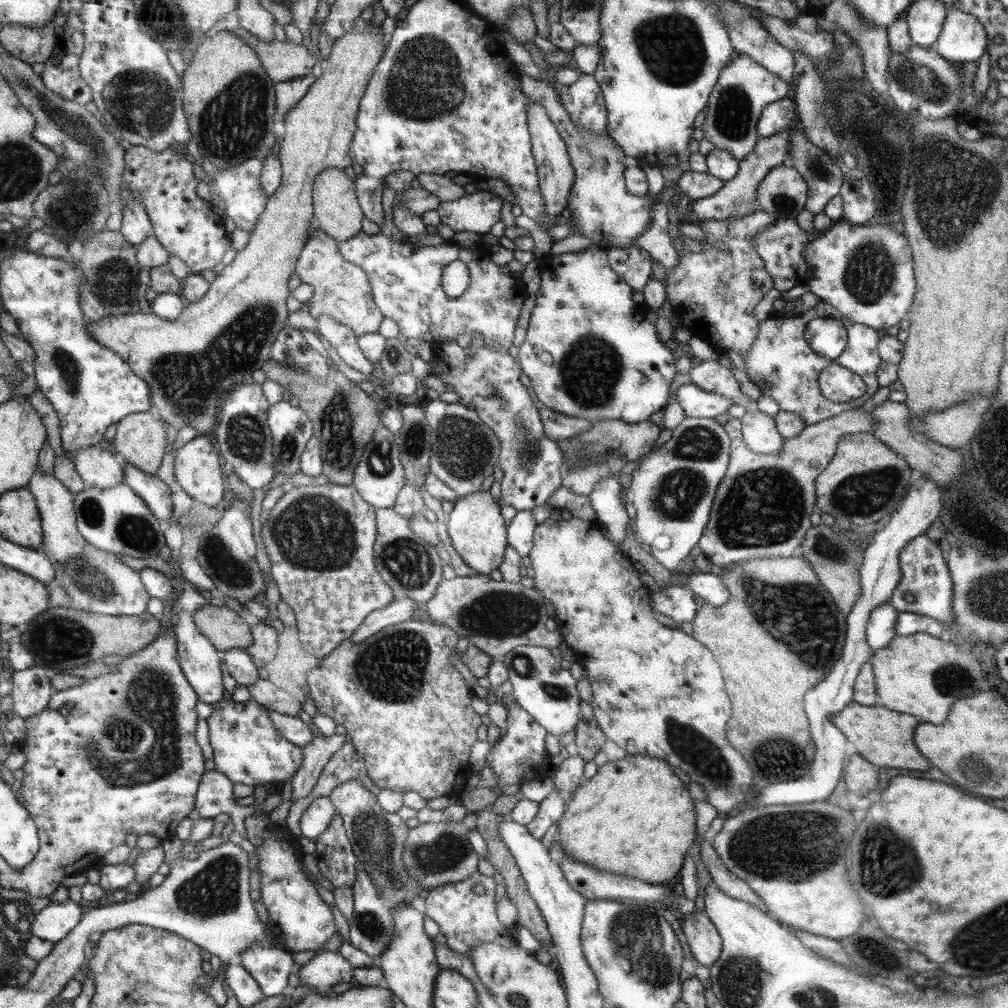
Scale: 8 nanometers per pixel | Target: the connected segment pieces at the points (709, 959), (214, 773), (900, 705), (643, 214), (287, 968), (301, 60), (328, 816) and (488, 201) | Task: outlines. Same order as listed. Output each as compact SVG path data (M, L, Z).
M695 910L682 918L687 944L695 959L706 967L716 964L722 954L720 930L706 916L704 910Z
M216 769L204 772L197 792L197 816L214 818L218 814L228 814L232 820L243 822L246 809L234 801L233 786L234 783Z
M918 632L912 636L897 635L886 648L874 651L870 662L873 666L880 704L888 709L894 708L894 712L918 714L922 716L920 720L930 724L944 724L950 712L950 706L956 700L962 700L964 696L972 696L978 691L991 689L986 672L983 671L978 658L971 651L958 651L954 644L924 632Z
M526 74L521 79L527 96L546 110L566 144L575 173L567 207L571 218L576 220L576 232L596 242L607 241L611 248L635 246L637 238L648 230L648 224L652 222L652 208L659 202L658 197L636 196L624 188L624 166L620 168L620 158L628 158L624 150L609 134L593 134L586 128L577 128L569 112L559 102L557 87Z
M252 944L240 952L242 966L257 981L264 996L278 996L285 992L292 968L297 968L294 956L273 946Z
M244 27L230 30L226 28L226 31L236 33L240 39L254 48L258 59L262 60L262 67L266 68L266 73L274 84L308 76L320 60L318 54L312 55L304 44L290 43L287 40L282 42L275 38L270 42L262 41Z
M329 796L312 801L301 816L301 836L306 836L306 838L311 838L316 842L316 839L330 827L336 814L336 805Z
M480 187L458 200L441 202L437 211L441 223L449 226L455 234L474 232L483 236L490 233L492 226L500 220L502 199L487 188Z

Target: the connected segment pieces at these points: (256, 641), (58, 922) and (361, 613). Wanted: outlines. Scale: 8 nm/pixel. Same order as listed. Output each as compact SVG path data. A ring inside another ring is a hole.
M264 623L251 626L253 630L253 644L247 649L252 663L258 668L265 667L272 662L279 646L279 634L272 626Z
M73 901L51 902L41 910L30 927L34 935L58 943L70 936L84 918L83 904Z
M326 483L288 487L272 506L260 533L270 560L272 577L285 604L295 613L302 648L324 660L374 612L387 608L397 595L386 585L374 565L377 539L377 509L350 485Z

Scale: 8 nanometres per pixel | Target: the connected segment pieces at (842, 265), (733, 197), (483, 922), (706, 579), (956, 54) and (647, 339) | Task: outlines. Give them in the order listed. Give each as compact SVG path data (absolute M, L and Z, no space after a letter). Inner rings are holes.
M836 221L823 236L812 238L802 252L810 275L806 288L834 305L853 323L878 331L903 322L917 294L917 278L914 278L913 250L904 234L898 234L893 227L893 224L854 225Z
M789 130L776 134L774 137L770 136L768 139L762 138L754 151L740 162L740 171L733 180L725 182L724 187L716 194L695 200L692 210L696 214L696 218L699 218L700 222L710 219L721 221L730 218L742 218L754 213L756 211L754 201L758 198L758 186L774 168L787 162L789 156L788 142Z
M481 873L444 886L436 886L429 889L430 893L425 898L426 914L438 923L440 934L446 937L446 945L458 954L464 954L470 959L472 946L480 942L490 942L505 945L506 948L515 946L517 941L512 937L511 928L504 927L497 917L497 903L494 901L496 894L496 882L494 877L488 877ZM476 884L482 884L485 894L476 894L473 888Z
M714 571L710 574L693 572L688 575L687 586L694 595L701 596L705 603L712 607L723 607L729 600L729 591L722 583L720 572Z
M951 8L948 10L945 24L942 26L941 36L938 36L938 41L934 47L940 56L945 57L947 61L975 63L985 55L986 44L989 44L989 37L986 36L984 23L972 13Z
M590 245L580 252L568 252L552 254L538 259L538 267L541 274L541 287L538 289L536 304L531 312L529 327L524 341L520 344L518 360L522 364L522 370L528 375L538 400L544 407L555 410L572 417L582 417L590 420L614 419L625 421L626 424L642 423L648 420L654 412L664 409L668 402L668 390L676 374L676 360L672 352L658 340L658 334L654 330L654 324L648 324L646 308L636 308L636 302L632 300L632 290L628 290L628 283L622 276L616 276L609 264L606 250Z

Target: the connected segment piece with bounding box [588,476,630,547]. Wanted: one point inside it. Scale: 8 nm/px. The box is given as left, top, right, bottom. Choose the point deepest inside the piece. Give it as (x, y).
(605, 498)

